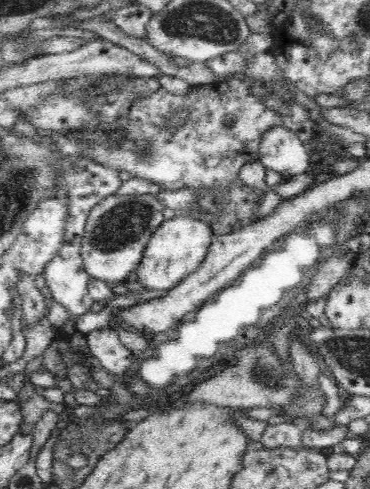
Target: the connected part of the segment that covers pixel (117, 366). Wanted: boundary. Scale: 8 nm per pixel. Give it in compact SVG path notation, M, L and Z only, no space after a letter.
M107 325L89 332L85 337L90 353L107 371L118 375L131 367L129 363L135 354L123 346L118 331L114 327Z

